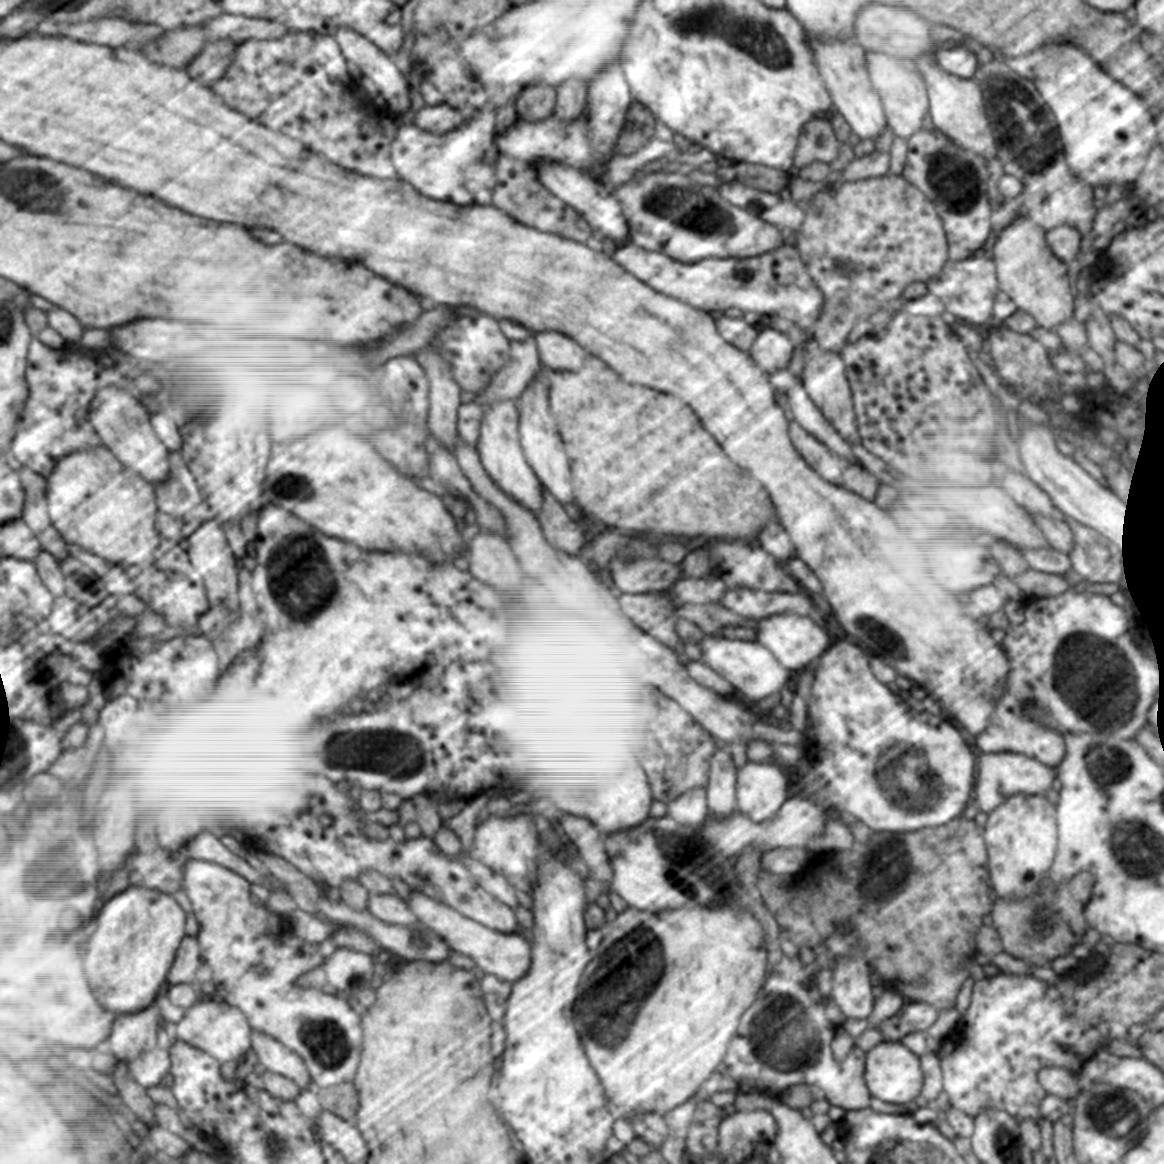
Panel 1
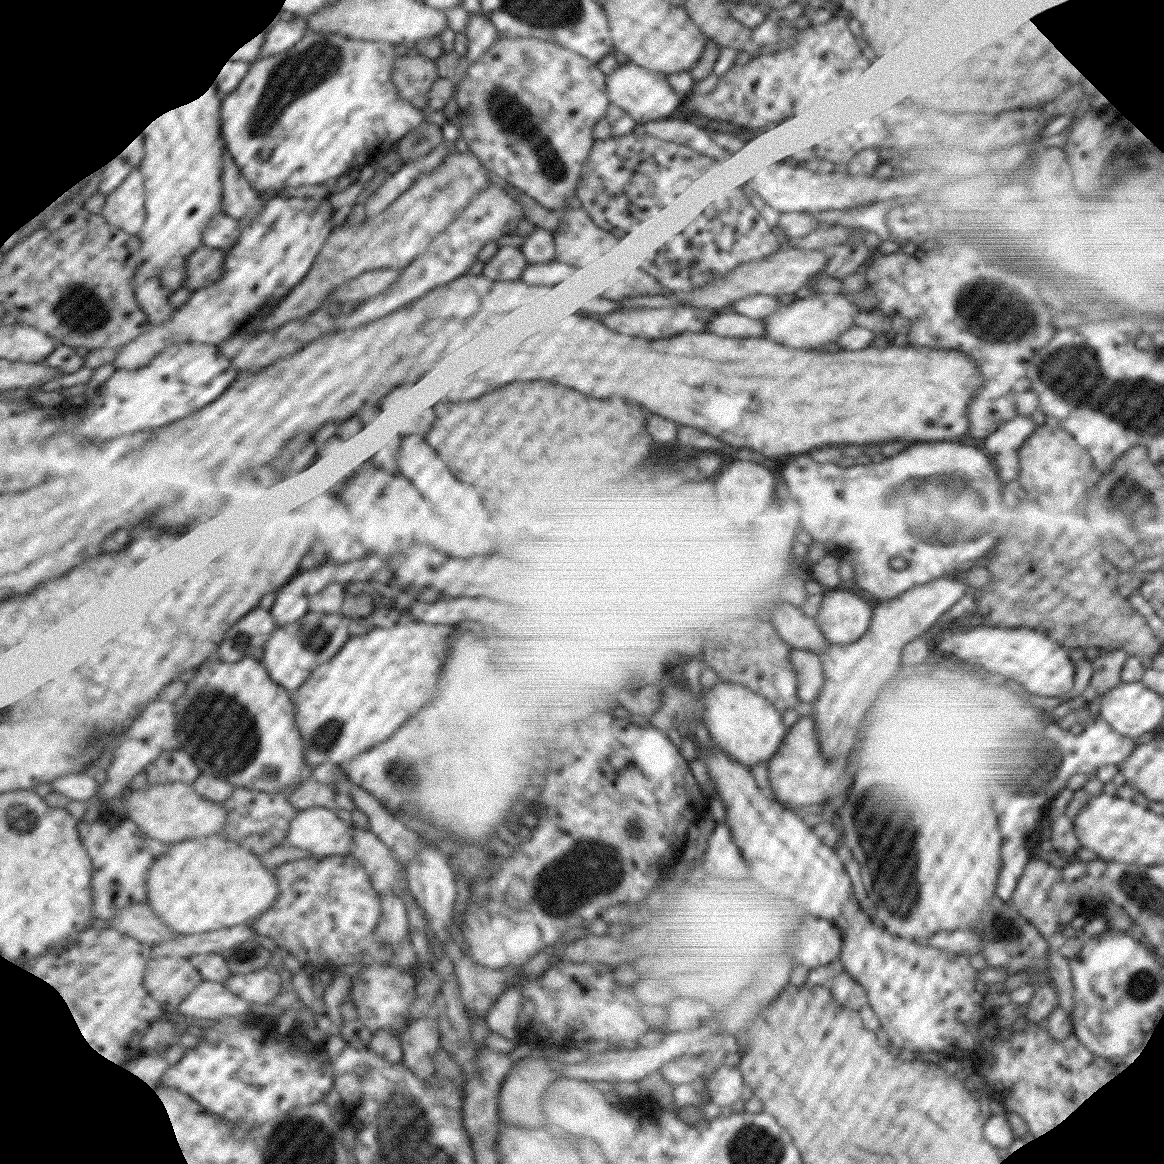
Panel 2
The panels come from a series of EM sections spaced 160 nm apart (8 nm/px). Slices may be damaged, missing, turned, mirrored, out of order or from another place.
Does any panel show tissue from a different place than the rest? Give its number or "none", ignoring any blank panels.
none

